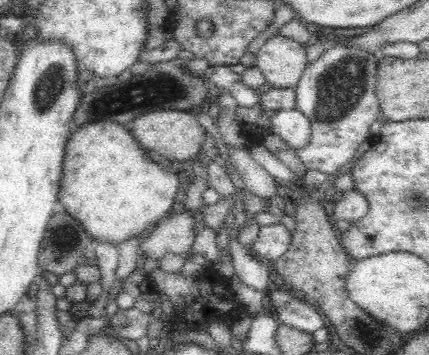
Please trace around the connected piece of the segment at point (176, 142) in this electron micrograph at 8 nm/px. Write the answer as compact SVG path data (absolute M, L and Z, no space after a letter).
M156 110L139 113L126 125L127 130L143 149L151 149L168 157L172 162L186 162L201 151L205 141L205 130L191 115L184 110Z

